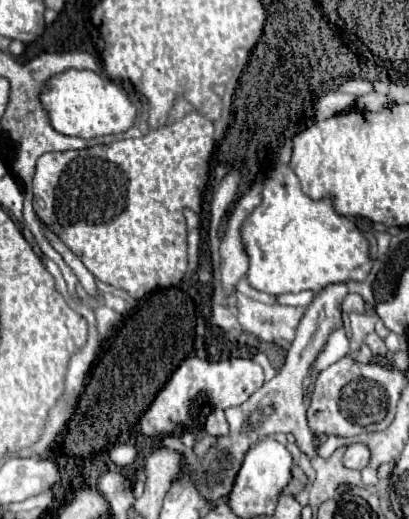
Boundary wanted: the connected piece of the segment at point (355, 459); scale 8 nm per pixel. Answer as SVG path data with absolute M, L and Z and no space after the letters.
M356 442L356 444L350 444L344 452L344 466L346 468L354 468L354 470L362 470L368 466L370 462L370 448L364 444L364 442Z

